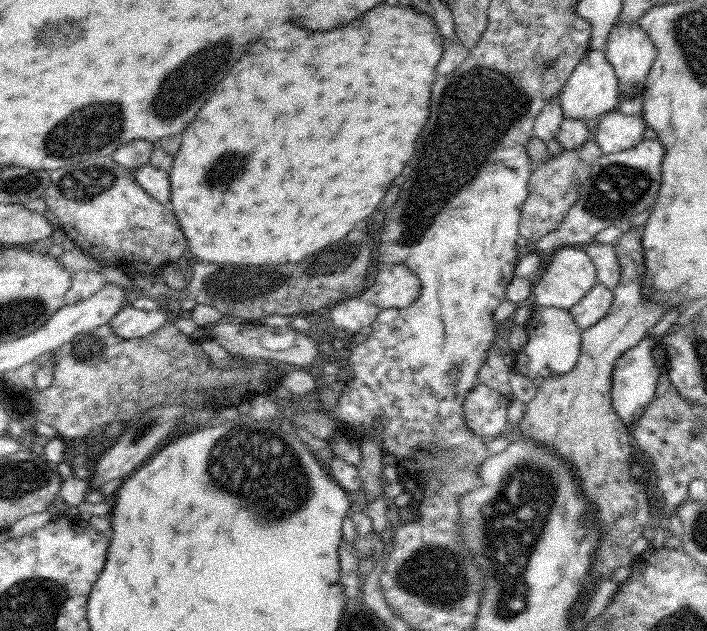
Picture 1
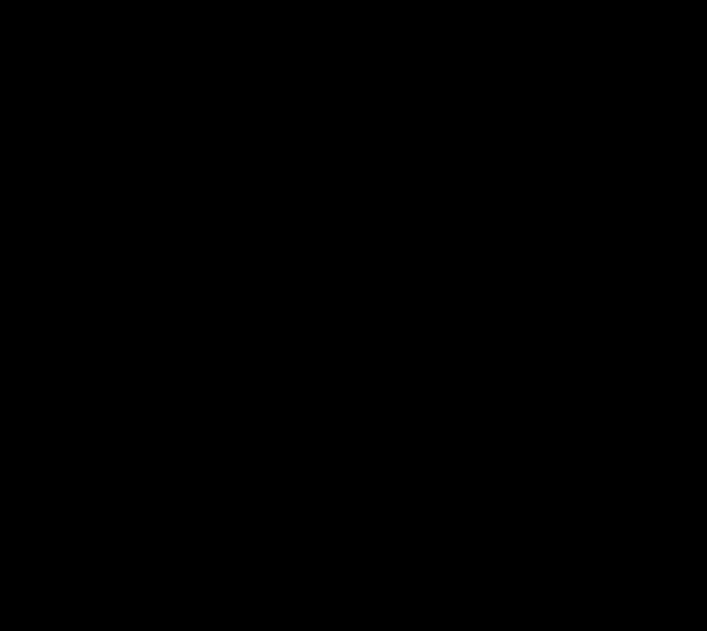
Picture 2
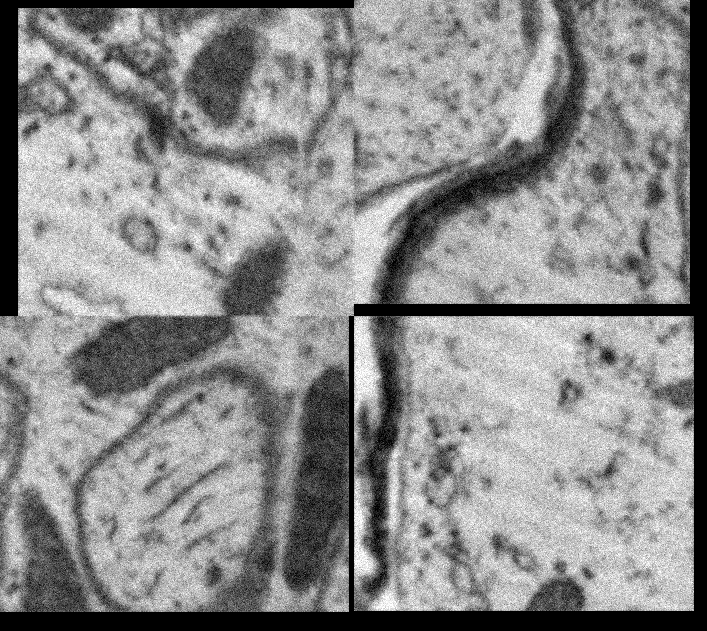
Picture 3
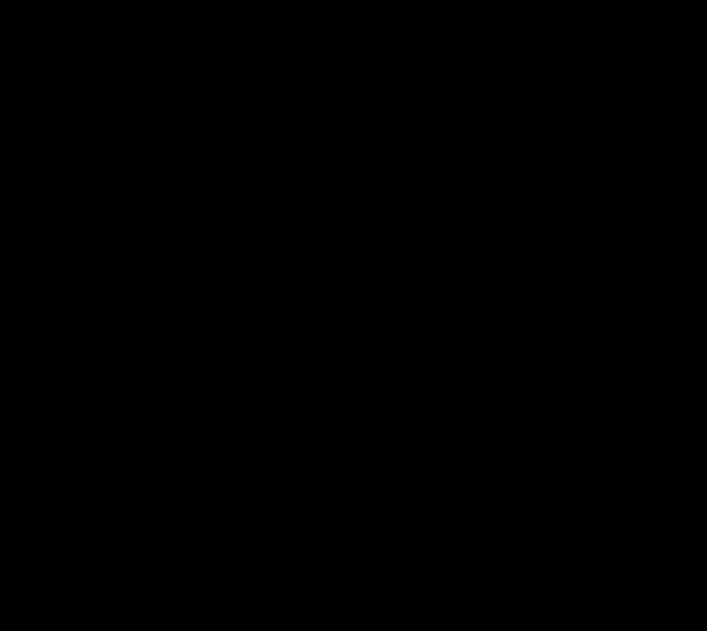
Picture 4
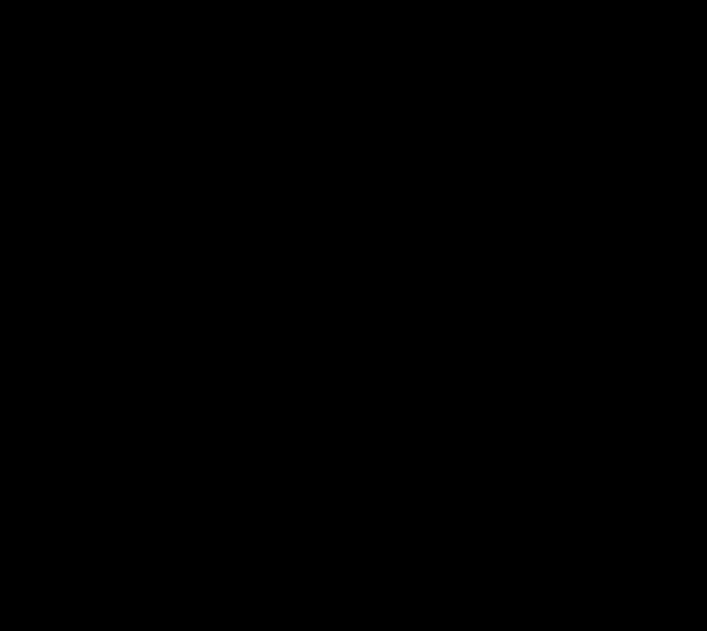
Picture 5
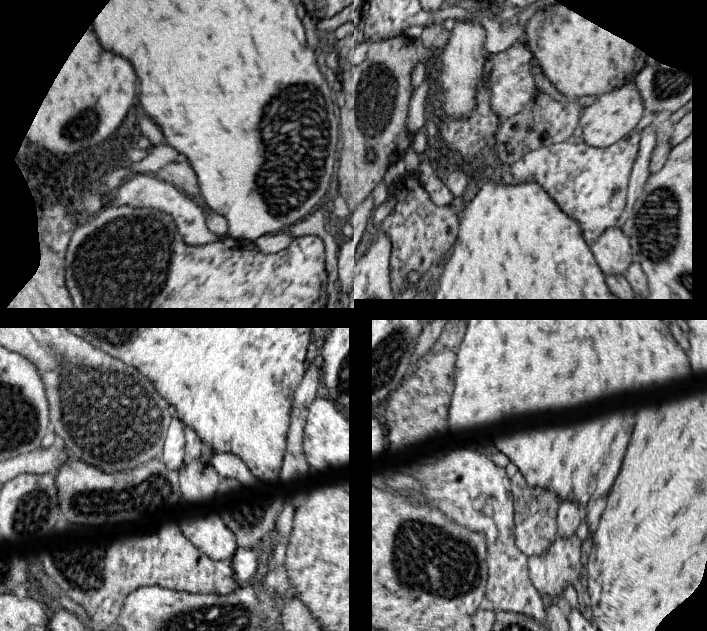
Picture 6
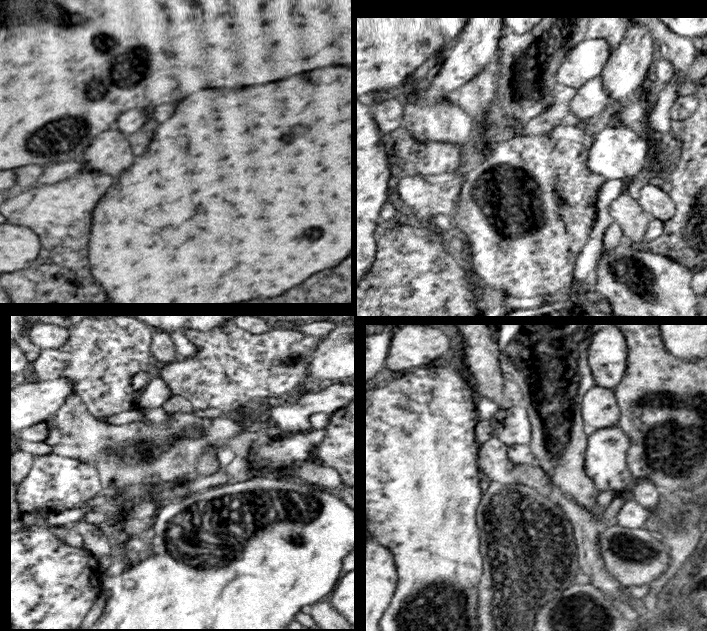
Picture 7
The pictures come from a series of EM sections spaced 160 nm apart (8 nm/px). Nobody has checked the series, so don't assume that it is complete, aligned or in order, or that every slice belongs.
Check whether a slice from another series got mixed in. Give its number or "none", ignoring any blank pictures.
3

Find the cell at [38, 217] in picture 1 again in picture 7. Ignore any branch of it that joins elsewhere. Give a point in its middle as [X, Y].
[4, 249]

